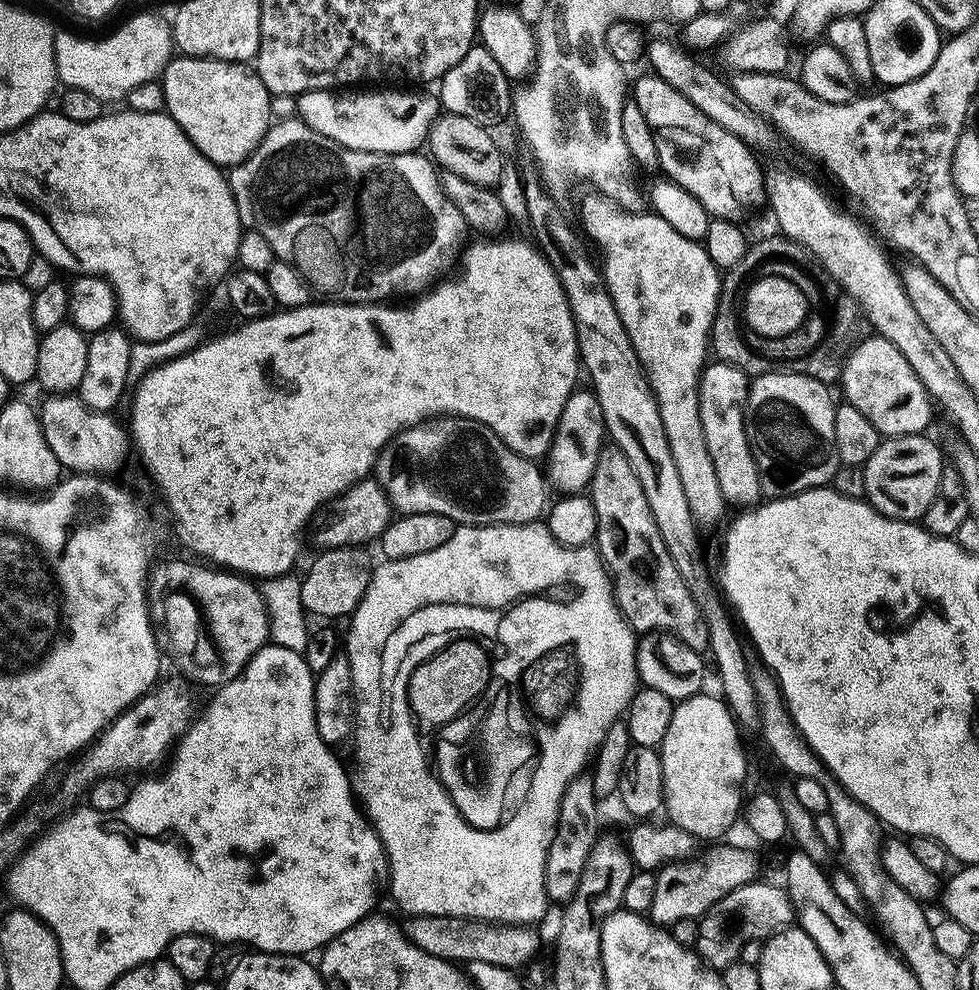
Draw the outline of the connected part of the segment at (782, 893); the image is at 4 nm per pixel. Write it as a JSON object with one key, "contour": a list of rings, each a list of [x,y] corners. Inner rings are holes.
{"contour":[[[753,882],[736,888],[714,902],[714,906],[699,917],[694,951],[709,968],[722,970],[728,964],[737,963],[741,959],[740,951],[747,944],[763,942],[793,923],[789,893],[783,887],[760,883]]]}

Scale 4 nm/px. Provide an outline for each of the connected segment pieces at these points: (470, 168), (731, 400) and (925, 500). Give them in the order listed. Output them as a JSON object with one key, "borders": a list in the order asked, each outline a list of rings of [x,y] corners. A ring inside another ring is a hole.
{"borders":[[[[444,114],[432,125],[426,139],[426,148],[432,160],[445,172],[453,172],[466,182],[485,190],[492,190],[499,185],[506,167],[506,161],[500,157],[492,136],[486,129],[475,124],[471,116]]],[[[719,362],[705,363],[699,377],[696,393],[698,394],[698,414],[702,424],[702,438],[706,442],[706,450],[710,456],[710,462],[714,464],[714,474],[718,476],[718,486],[725,501],[729,505],[737,504],[740,510],[751,510],[761,503],[760,471],[756,469],[756,463],[752,458],[752,452],[748,449],[746,434],[744,433],[744,404],[748,401],[748,389],[750,378],[742,371]]],[[[917,434],[885,439],[862,466],[867,503],[892,520],[919,521],[941,491],[940,475],[944,472],[944,464],[935,442],[926,437]]]]}

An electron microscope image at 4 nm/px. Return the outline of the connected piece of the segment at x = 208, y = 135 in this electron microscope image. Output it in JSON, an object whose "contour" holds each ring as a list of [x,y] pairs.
{"contour":[[[180,54],[169,60],[162,73],[165,104],[163,107],[168,115],[211,164],[224,170],[228,170],[231,164],[242,163],[252,151],[255,153],[274,120],[273,97],[255,71],[248,69],[247,72],[244,68],[247,67],[243,63],[231,60],[210,60]]]}

